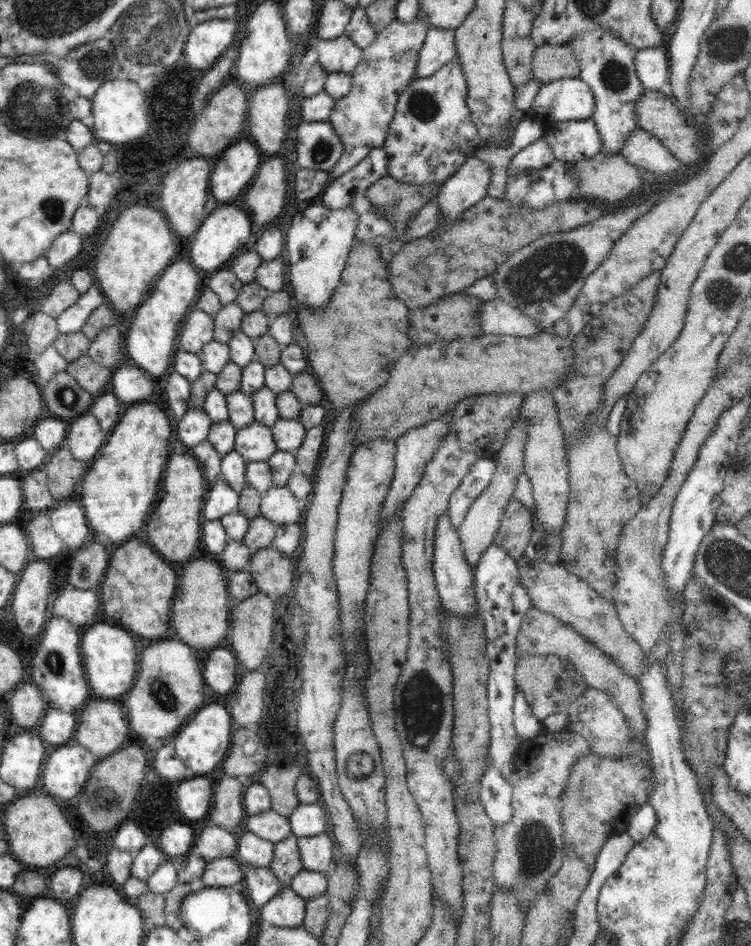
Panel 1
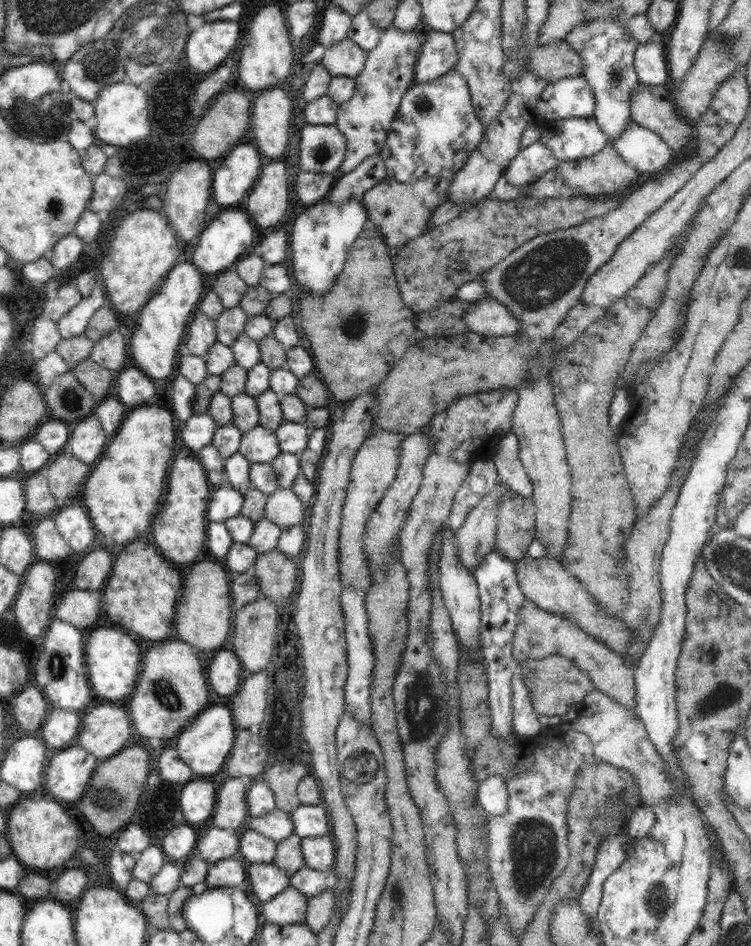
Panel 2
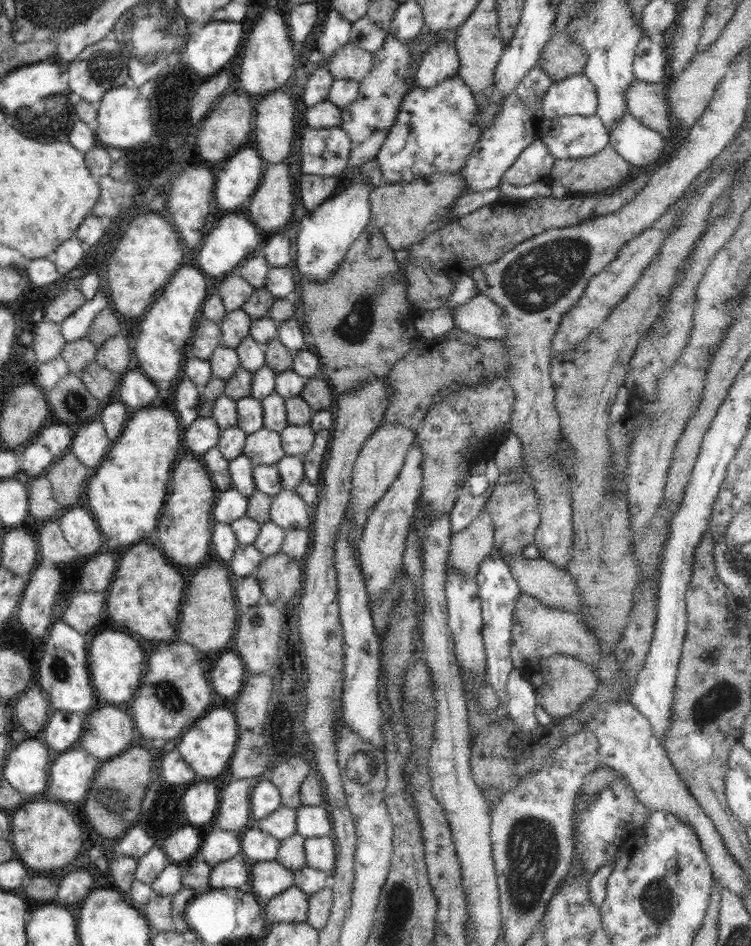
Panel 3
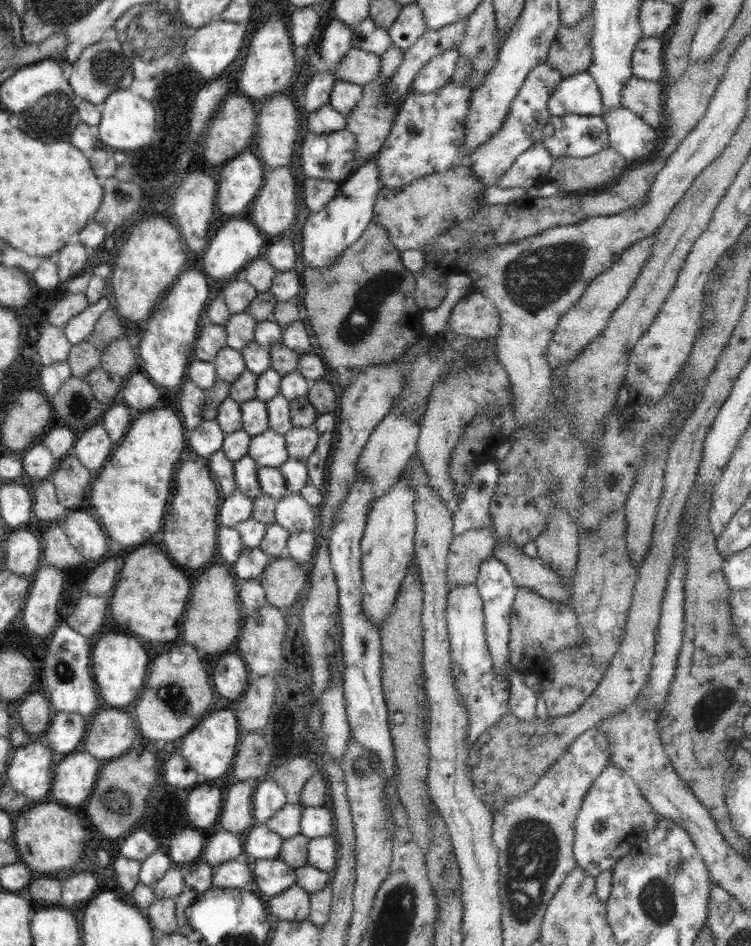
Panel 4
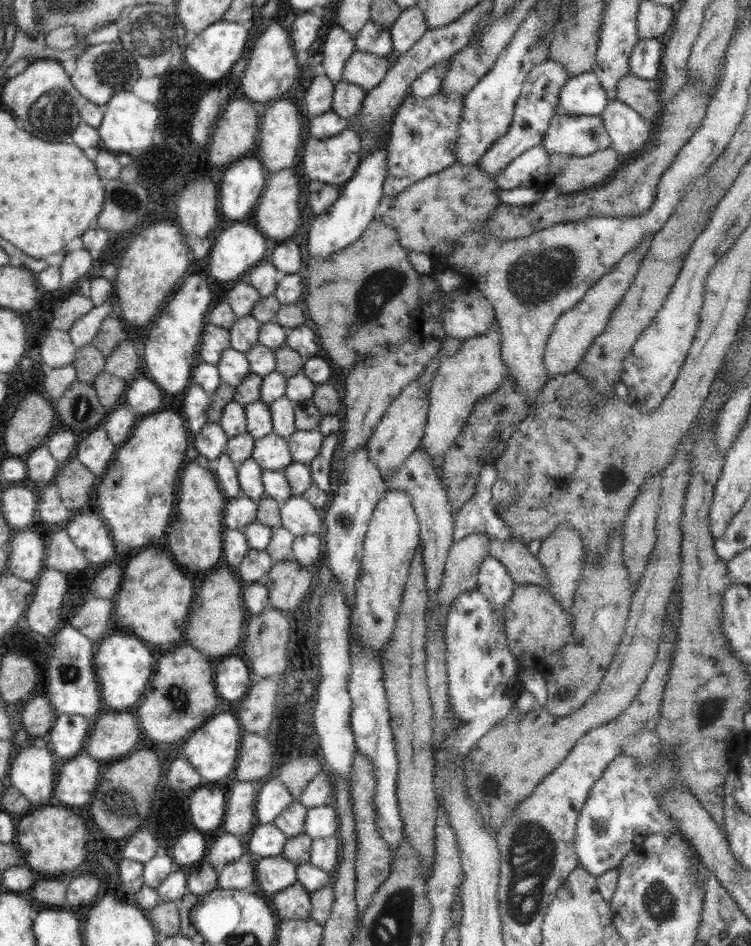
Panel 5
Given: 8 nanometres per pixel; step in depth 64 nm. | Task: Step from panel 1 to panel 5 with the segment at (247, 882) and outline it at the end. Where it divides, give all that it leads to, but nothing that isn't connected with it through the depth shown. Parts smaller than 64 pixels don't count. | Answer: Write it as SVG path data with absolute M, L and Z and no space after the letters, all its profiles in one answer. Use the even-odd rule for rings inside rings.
M283 855L261 858L254 861L254 889L266 897L280 892L297 881L297 865Z

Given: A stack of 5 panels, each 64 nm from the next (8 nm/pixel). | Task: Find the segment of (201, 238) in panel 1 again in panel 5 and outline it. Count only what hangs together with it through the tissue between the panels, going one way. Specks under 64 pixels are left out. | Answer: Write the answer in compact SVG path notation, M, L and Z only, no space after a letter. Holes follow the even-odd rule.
M236 222L217 235L208 254L208 266L216 280L241 280L258 262L266 260L268 238L256 228Z

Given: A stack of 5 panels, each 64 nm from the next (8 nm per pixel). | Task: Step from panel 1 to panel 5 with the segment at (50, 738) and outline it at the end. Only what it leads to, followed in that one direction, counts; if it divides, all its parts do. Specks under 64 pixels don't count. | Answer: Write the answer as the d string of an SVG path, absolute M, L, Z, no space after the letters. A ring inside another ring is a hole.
M57 714L50 730L50 746L60 758L72 758L88 740L92 720L76 714Z

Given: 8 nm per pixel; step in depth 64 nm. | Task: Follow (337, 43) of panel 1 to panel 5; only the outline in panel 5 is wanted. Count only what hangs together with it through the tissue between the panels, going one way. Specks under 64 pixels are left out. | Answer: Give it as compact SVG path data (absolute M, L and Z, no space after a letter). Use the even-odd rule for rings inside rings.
M356 50L348 60L343 81L356 84L368 92L378 87L389 72L388 59Z

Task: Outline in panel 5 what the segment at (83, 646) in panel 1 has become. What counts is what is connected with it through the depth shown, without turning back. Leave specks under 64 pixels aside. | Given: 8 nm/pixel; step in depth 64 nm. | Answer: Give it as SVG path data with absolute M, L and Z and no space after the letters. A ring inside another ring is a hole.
M106 636L95 645L95 673L101 692L101 698L106 700L110 708L128 708L142 700L146 692L150 676L154 672L154 656L138 637Z

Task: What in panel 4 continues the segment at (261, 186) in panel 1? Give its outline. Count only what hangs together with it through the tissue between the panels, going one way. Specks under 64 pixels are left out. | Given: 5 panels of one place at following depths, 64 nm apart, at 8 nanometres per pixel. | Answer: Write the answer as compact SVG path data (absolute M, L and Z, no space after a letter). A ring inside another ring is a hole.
M286 167L265 168L264 184L250 206L254 224L266 238L284 236L296 223L296 180Z

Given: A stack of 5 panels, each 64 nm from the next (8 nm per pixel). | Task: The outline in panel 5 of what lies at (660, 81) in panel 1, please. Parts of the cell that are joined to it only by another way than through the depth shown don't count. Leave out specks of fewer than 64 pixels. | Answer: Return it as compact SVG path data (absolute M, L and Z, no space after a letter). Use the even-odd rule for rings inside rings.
M640 39L629 60L629 73L644 80L660 77L662 44L658 39Z

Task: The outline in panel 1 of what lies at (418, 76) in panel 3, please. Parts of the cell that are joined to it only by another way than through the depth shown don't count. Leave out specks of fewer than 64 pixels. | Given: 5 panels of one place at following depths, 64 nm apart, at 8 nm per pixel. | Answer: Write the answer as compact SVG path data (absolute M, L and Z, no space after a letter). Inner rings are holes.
M429 27L422 49L419 51L415 77L429 78L446 67L448 62L456 60L458 54L455 47L452 31Z

